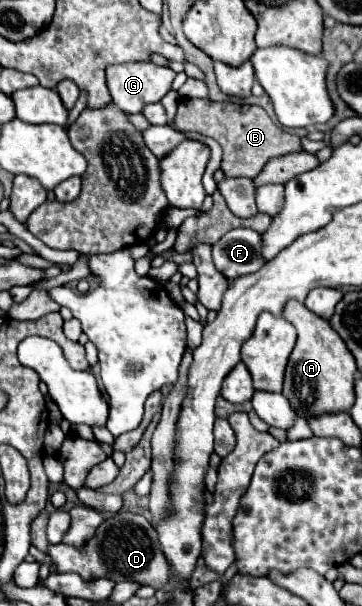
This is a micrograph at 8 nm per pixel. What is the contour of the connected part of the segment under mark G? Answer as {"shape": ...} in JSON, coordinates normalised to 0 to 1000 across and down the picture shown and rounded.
{"shape":[[[423,102],[296,109],[296,142],[318,172],[351,188],[384,188],[395,175],[439,168],[478,139],[483,119]]]}

